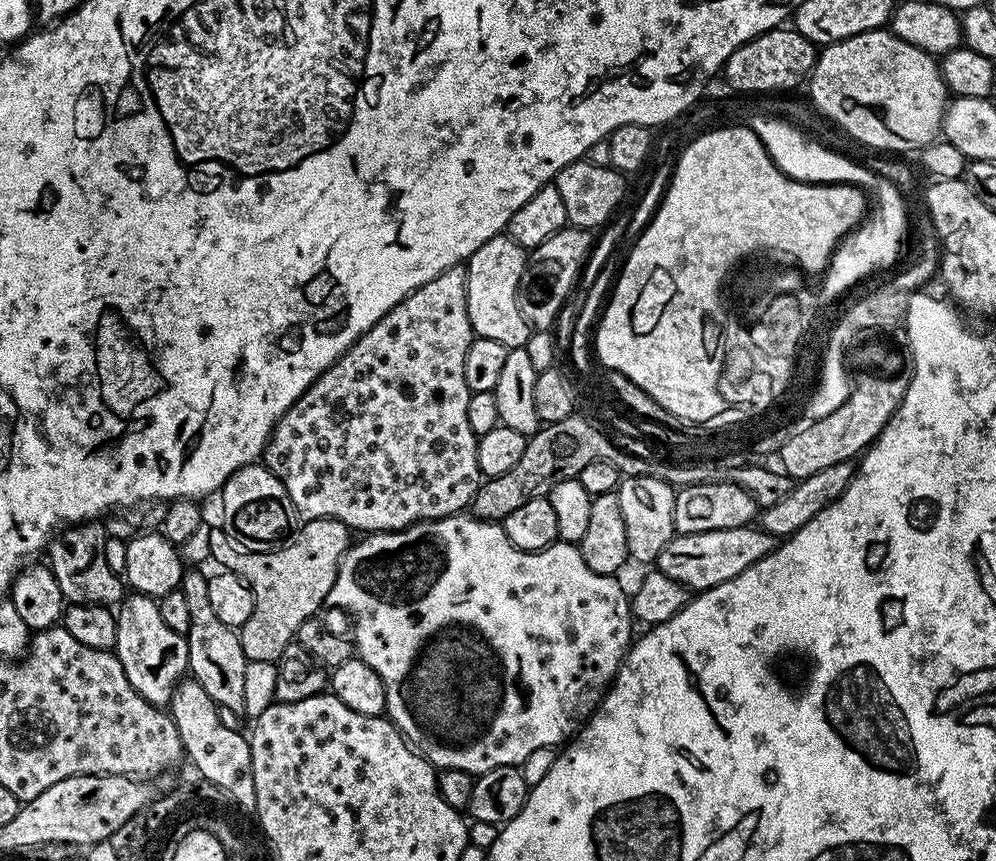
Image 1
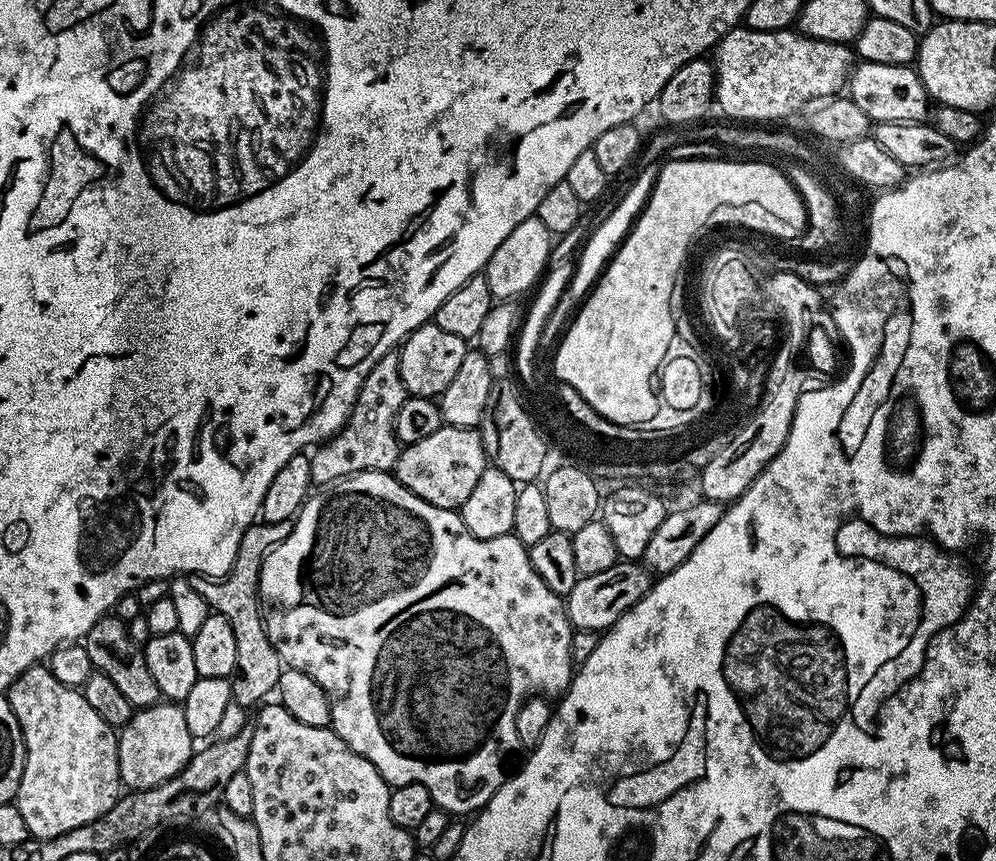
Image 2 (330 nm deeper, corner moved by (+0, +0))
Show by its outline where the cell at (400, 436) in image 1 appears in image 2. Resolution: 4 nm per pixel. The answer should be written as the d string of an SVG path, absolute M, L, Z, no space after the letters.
M395 355L383 356L372 367L358 390L348 421L331 440L311 453L310 474L313 485L327 486L359 472L392 472L401 454L402 445L396 438L396 415L406 399L399 362Z

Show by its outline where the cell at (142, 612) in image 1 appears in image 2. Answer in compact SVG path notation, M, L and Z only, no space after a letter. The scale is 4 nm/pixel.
M161 702L133 711L130 722L118 732L120 779L132 790L153 788L184 769L193 751L194 737L186 730L186 714L179 703Z

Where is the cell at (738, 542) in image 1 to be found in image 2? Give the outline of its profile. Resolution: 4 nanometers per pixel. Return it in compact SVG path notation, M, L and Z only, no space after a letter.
M617 562L606 570L598 570L598 574L580 576L574 590L566 597L568 621L577 632L603 633L612 627L626 610L635 606L648 593L654 583L653 573L640 562Z

